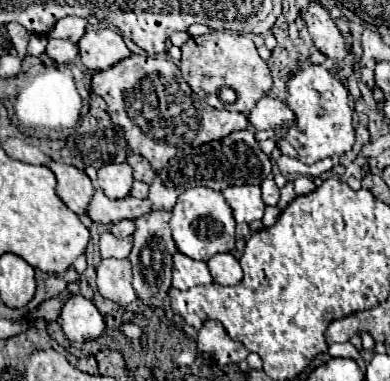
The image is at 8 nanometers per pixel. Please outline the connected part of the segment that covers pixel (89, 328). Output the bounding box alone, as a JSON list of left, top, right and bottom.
[59,296,105,342]

